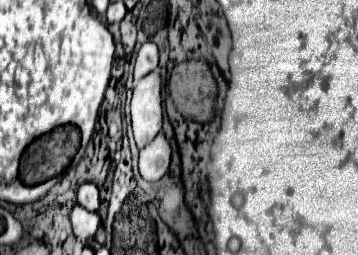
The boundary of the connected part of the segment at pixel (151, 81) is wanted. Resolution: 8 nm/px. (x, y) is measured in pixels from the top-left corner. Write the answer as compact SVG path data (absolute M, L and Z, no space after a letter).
M152 71L148 77L142 77L136 87L134 87L134 95L132 95L132 129L134 129L134 139L138 149L142 149L144 145L148 145L162 129L162 77L160 71Z

